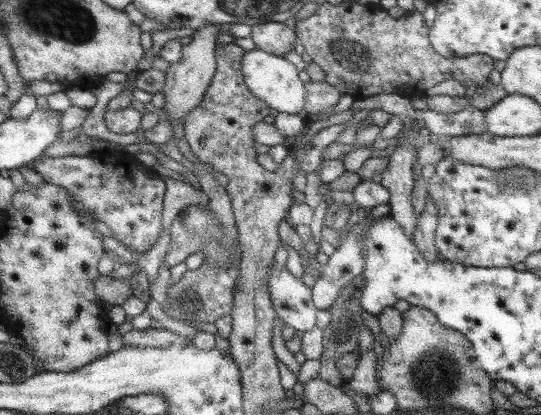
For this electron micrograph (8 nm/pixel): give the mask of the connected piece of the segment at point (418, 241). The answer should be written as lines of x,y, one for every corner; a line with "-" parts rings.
428,194
426,204
418,216
418,224
413,232
415,244
430,264
440,261
435,234
439,223
439,214
433,198

